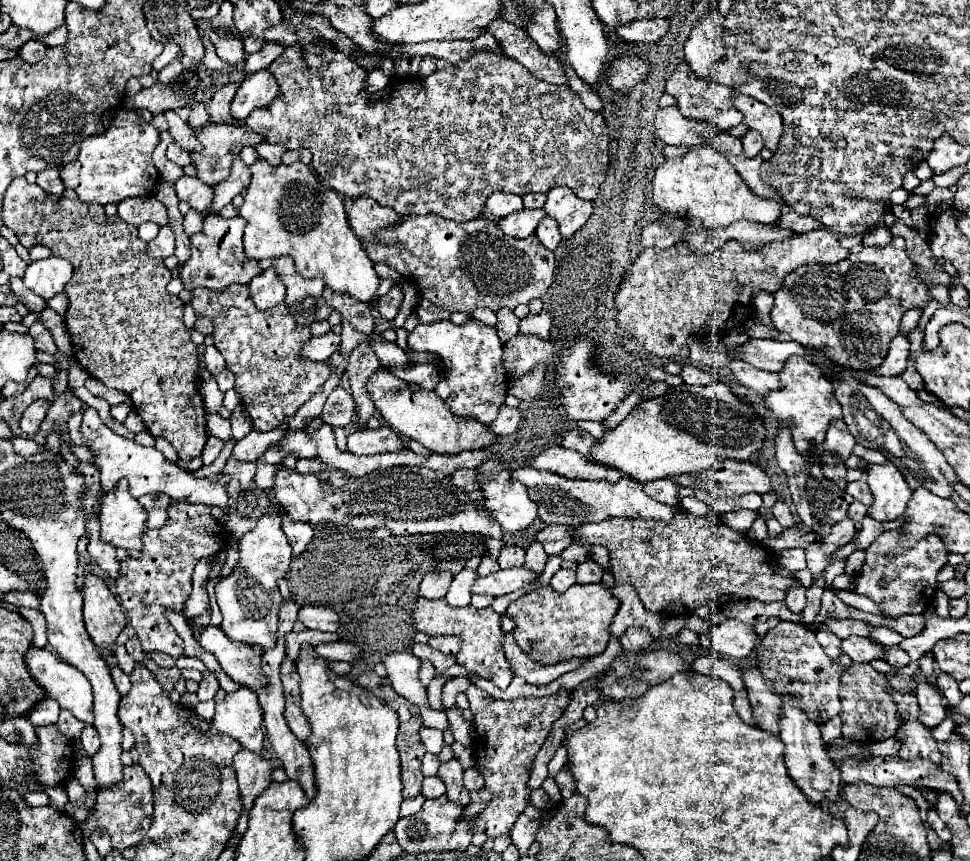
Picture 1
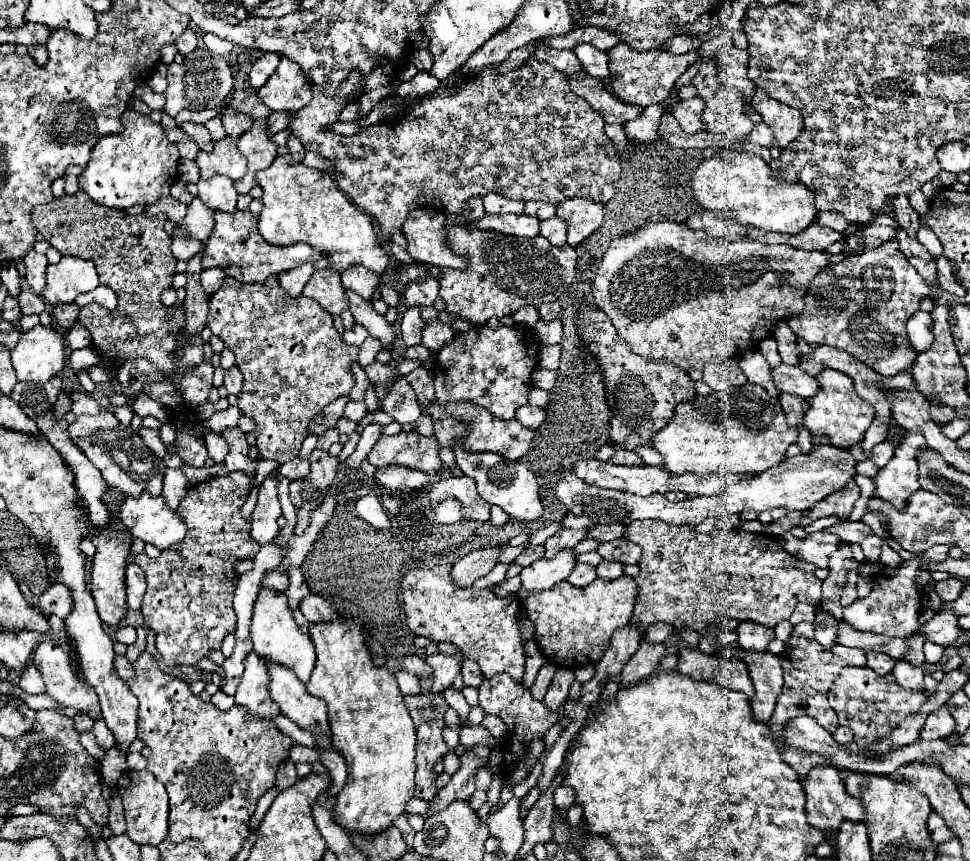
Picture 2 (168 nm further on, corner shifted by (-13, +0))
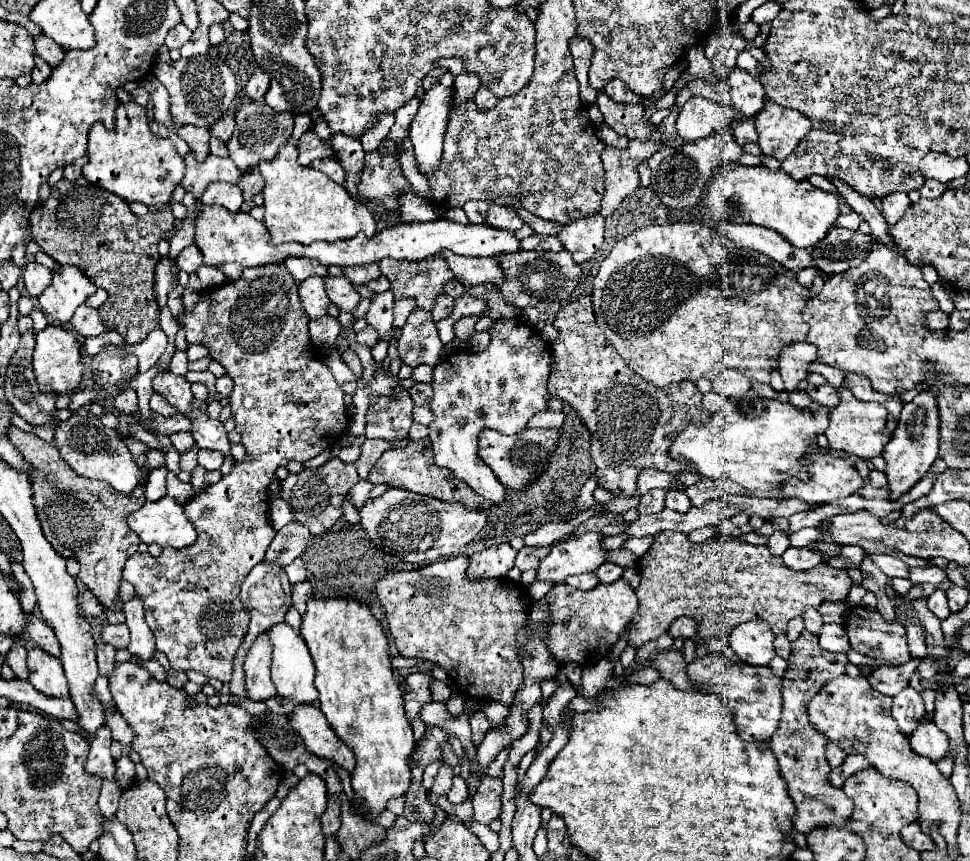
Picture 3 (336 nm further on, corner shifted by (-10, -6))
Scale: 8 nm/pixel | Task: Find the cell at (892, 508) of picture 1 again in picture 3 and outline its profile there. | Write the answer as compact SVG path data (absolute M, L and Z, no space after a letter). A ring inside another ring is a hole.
M919 393L913 401L909 401L901 417L897 421L897 429L893 433L893 439L885 445L883 459L887 463L887 479L889 479L889 495L891 499L899 499L905 495L915 483L923 479L923 475L929 471L933 461L939 455L939 413L937 405L931 397L931 393Z

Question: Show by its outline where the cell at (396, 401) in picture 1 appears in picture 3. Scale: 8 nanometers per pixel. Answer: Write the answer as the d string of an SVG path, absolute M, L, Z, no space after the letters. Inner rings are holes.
M483 429L479 433L479 457L493 469L493 473L509 485L509 489L523 489L537 473L545 469L547 457L555 449L557 429L523 429L517 435L503 435L495 429Z

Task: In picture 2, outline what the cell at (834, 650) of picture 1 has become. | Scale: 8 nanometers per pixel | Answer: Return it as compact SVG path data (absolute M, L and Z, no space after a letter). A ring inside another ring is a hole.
M818 607L816 619L814 619L814 639L824 647L836 645L834 643L834 625L836 625L836 619L832 617L832 613Z

